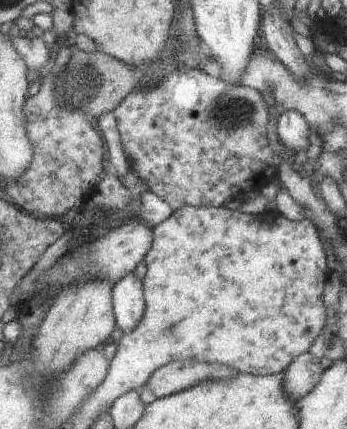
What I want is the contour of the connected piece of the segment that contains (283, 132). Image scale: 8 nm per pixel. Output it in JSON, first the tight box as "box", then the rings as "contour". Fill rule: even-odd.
{"box":[277,111,311,152],"contour":[[[297,111],[283,112],[277,122],[277,134],[285,147],[295,152],[306,152],[311,136],[310,124],[303,113]]]}

